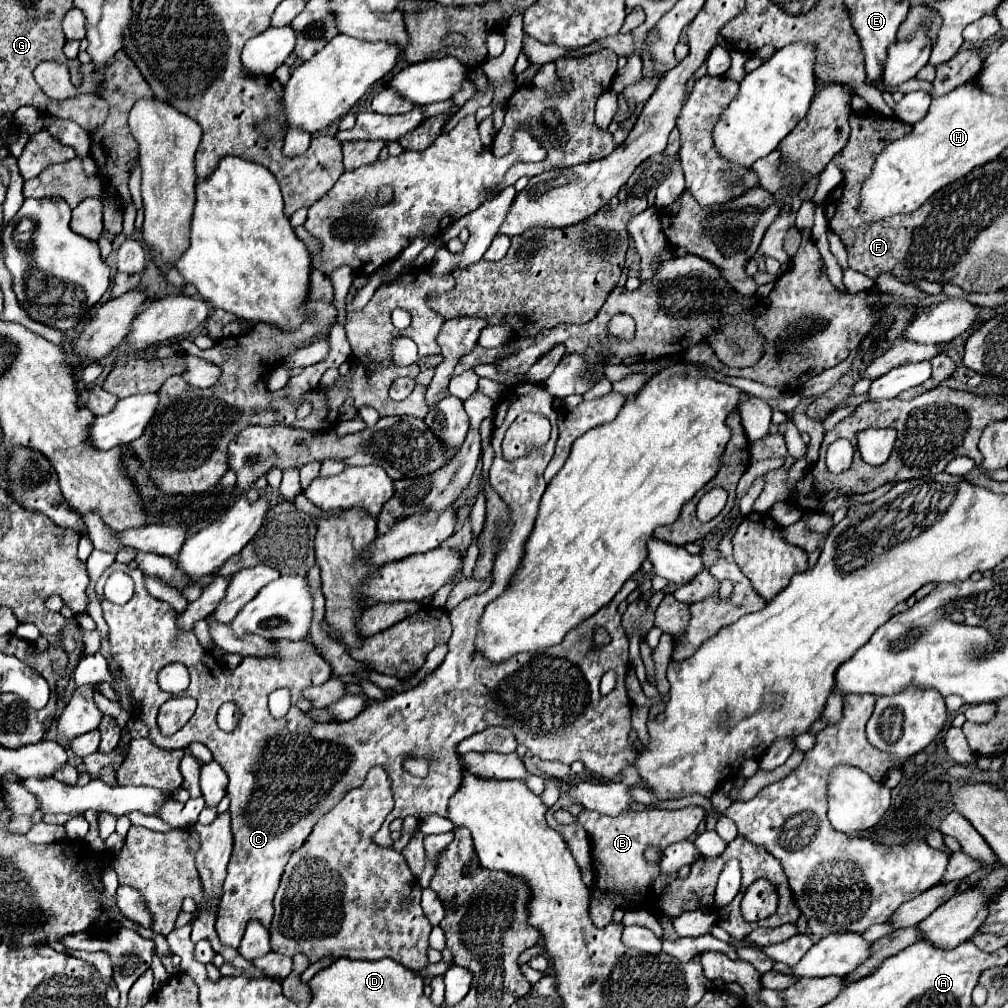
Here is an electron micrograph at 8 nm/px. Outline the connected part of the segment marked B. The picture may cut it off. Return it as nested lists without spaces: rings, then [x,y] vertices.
[[[691,805],[677,811],[665,811],[665,809],[645,809],[645,811],[625,811],[619,817],[607,817],[597,811],[583,809],[577,817],[573,817],[569,811],[555,811],[557,823],[581,823],[589,835],[591,841],[591,857],[593,857],[593,895],[589,905],[589,917],[595,923],[595,927],[605,927],[613,921],[613,911],[617,907],[629,909],[635,905],[635,899],[645,897],[653,885],[653,881],[659,877],[661,867],[659,863],[649,863],[645,859],[647,847],[657,847],[659,851],[665,851],[671,843],[689,839],[699,823],[705,818],[705,809]]]

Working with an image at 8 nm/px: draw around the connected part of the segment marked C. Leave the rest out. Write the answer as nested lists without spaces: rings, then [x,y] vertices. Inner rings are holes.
[[[519,383],[511,389],[507,389],[503,393],[503,397],[499,399],[497,407],[495,407],[495,421],[493,421],[493,437],[491,437],[491,447],[495,451],[493,457],[493,465],[489,469],[489,483],[491,487],[499,493],[499,497],[507,503],[509,507],[509,521],[499,529],[499,549],[495,553],[493,559],[493,583],[491,587],[481,593],[481,595],[473,595],[469,599],[465,599],[463,603],[459,603],[459,607],[455,607],[449,617],[451,617],[451,625],[453,625],[453,635],[449,639],[449,653],[443,659],[443,663],[429,673],[417,687],[411,687],[407,691],[401,691],[393,697],[387,697],[385,701],[379,701],[371,707],[367,707],[359,717],[351,719],[351,721],[343,721],[343,723],[315,723],[313,719],[305,717],[305,711],[297,707],[297,701],[303,699],[303,691],[311,685],[321,685],[331,677],[331,669],[329,665],[323,661],[323,657],[317,653],[317,649],[309,643],[309,641],[277,641],[275,643],[275,651],[273,655],[267,657],[243,657],[243,661],[229,671],[227,667],[219,667],[217,661],[213,661],[211,655],[203,655],[203,647],[197,641],[197,637],[193,633],[187,635],[179,635],[179,631],[175,631],[175,621],[171,617],[169,605],[163,601],[157,601],[155,597],[151,597],[145,589],[143,583],[143,573],[139,569],[129,569],[127,565],[121,563],[113,563],[109,569],[105,569],[105,573],[101,575],[101,579],[97,581],[97,595],[103,599],[103,585],[107,581],[107,577],[113,571],[123,571],[127,573],[133,581],[135,581],[135,595],[129,603],[125,605],[115,605],[107,599],[101,601],[103,607],[103,617],[109,625],[109,645],[111,645],[111,653],[113,659],[117,661],[117,665],[121,667],[121,675],[127,679],[127,683],[133,689],[133,697],[135,697],[135,715],[139,719],[143,719],[149,729],[151,735],[149,739],[165,749],[185,749],[189,747],[189,743],[199,741],[203,745],[207,745],[207,749],[213,753],[213,759],[223,767],[223,771],[229,777],[229,785],[227,785],[227,795],[231,797],[231,827],[233,827],[233,835],[235,835],[235,845],[233,845],[233,855],[227,867],[227,877],[223,883],[223,901],[219,905],[219,915],[217,915],[217,935],[221,939],[223,945],[229,947],[239,947],[243,931],[245,931],[245,923],[249,919],[261,919],[265,927],[269,927],[271,919],[273,919],[273,897],[275,891],[279,889],[279,879],[285,871],[287,859],[291,857],[293,851],[297,851],[309,837],[313,825],[317,823],[317,819],[327,813],[331,807],[335,807],[335,803],[339,803],[343,799],[343,795],[355,787],[359,787],[363,783],[363,779],[367,777],[367,771],[371,767],[383,767],[389,773],[389,779],[393,783],[393,793],[395,793],[395,807],[389,813],[389,817],[385,819],[385,823],[381,825],[381,829],[375,835],[375,843],[381,847],[391,847],[393,839],[389,833],[389,823],[397,817],[405,819],[409,815],[414,815],[418,819],[424,819],[427,815],[447,815],[447,801],[449,797],[459,789],[461,783],[461,767],[455,755],[455,747],[457,743],[461,743],[463,739],[471,737],[473,733],[479,733],[491,725],[501,725],[501,727],[509,727],[519,743],[525,743],[525,747],[535,753],[541,759],[547,761],[561,761],[561,763],[573,763],[573,761],[583,761],[585,769],[589,773],[597,773],[599,777],[611,781],[613,777],[617,777],[627,765],[633,765],[637,759],[637,751],[635,747],[629,743],[629,729],[631,729],[631,701],[625,689],[625,675],[627,675],[627,667],[629,667],[629,641],[625,637],[625,631],[621,629],[621,615],[617,613],[617,605],[621,601],[627,599],[627,595],[639,585],[637,581],[629,579],[621,591],[611,599],[611,603],[607,603],[605,607],[601,607],[593,617],[585,619],[579,627],[571,629],[565,639],[551,647],[551,649],[543,649],[543,651],[533,651],[533,653],[517,653],[501,663],[493,663],[489,659],[483,657],[481,651],[475,649],[475,637],[477,637],[477,625],[479,619],[483,617],[483,611],[487,607],[487,603],[491,603],[493,599],[497,599],[513,581],[515,573],[519,571],[519,567],[523,565],[523,551],[525,551],[525,543],[531,537],[531,531],[535,527],[535,515],[539,509],[539,501],[545,493],[545,481],[543,481],[543,471],[549,465],[553,451],[555,451],[555,443],[557,443],[557,413],[553,409],[553,397],[547,391],[545,383]],[[525,411],[533,411],[533,413],[541,413],[545,417],[549,417],[551,421],[551,439],[547,441],[543,449],[534,450],[523,459],[517,461],[503,461],[501,457],[501,441],[505,437],[505,431],[509,429],[509,425]],[[595,627],[603,627],[609,635],[611,635],[611,643],[609,645],[601,645],[595,647],[593,643],[593,631]],[[167,663],[183,663],[189,673],[191,673],[191,685],[181,693],[187,697],[195,697],[197,699],[197,719],[199,721],[213,721],[213,723],[187,723],[181,731],[177,731],[175,735],[163,735],[159,731],[157,725],[157,716],[159,709],[167,699],[171,699],[171,693],[165,693],[159,683],[157,683],[157,673],[161,669],[161,665]],[[609,669],[617,671],[617,687],[613,693],[609,695],[601,695],[599,693],[599,681],[603,677],[603,673],[607,673]],[[287,687],[293,695],[293,703],[289,713],[283,719],[273,719],[267,707],[267,697],[271,691]],[[225,701],[235,701],[241,711],[241,725],[233,731],[233,733],[225,733],[217,727],[215,723],[215,715],[221,703]],[[407,755],[421,755],[421,757],[429,757],[433,759],[437,755],[437,761],[431,761],[429,765],[429,775],[425,779],[413,777],[411,773],[407,773],[401,767],[403,757]],[[297,807],[315,807],[309,813],[293,813],[289,809],[297,809]]]

